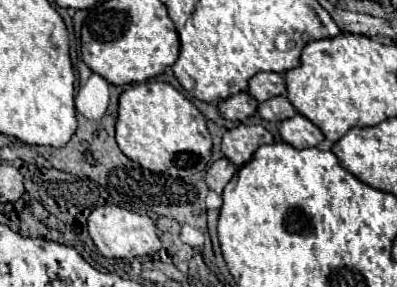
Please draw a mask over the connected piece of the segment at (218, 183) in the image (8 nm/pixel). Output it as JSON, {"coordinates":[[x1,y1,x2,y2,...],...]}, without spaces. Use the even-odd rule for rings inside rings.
{"coordinates":[[221,158,221,160,217,160,217,162,213,162,213,166,207,170,207,174,205,174,205,182,207,182,207,186,211,188,211,190,215,190,217,194,221,194,223,192,223,188,225,188,225,184,231,180,231,176,235,174,235,166,227,160,227,158]]}

